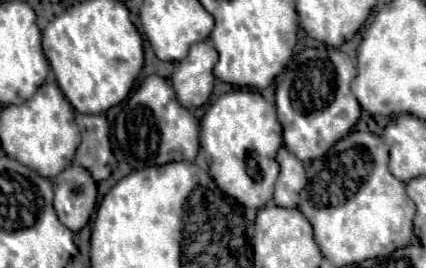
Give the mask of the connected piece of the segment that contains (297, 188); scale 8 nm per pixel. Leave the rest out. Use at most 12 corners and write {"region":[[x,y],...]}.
{"region":[[285,146],[277,152],[281,172],[273,202],[297,208],[307,176],[301,160]]}

